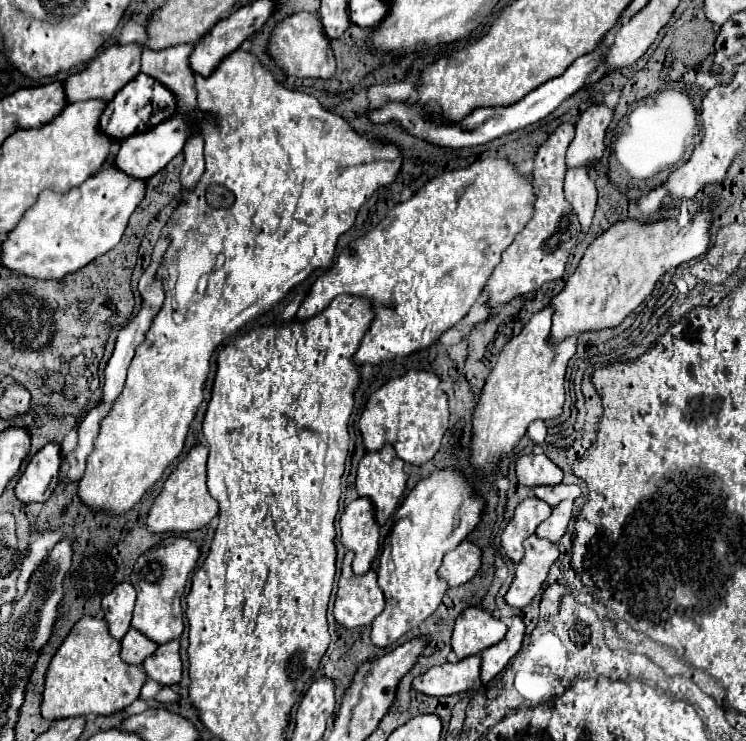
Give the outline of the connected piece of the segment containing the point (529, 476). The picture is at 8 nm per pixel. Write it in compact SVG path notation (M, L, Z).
M524 455L516 461L516 477L524 487L558 485L562 481L562 469L552 463L546 455Z

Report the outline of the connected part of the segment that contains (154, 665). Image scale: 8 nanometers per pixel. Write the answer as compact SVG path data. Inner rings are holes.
M174 639L166 645L160 645L156 653L152 653L142 663L146 675L162 685L180 683L182 677L182 659L180 659L180 641Z

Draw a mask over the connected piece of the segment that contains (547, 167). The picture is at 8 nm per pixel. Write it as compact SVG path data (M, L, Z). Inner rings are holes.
M562 123L546 143L540 145L534 157L534 171L532 171L532 183L536 189L536 201L534 201L534 217L528 221L528 225L514 237L514 241L504 249L502 261L496 265L492 277L488 279L484 291L486 291L486 305L492 309L502 307L504 303L510 303L518 295L532 293L540 289L548 281L556 281L564 275L566 261L570 257L572 247L578 243L580 237L580 223L574 217L572 207L564 199L562 183L564 183L564 157L570 141L574 139L574 127L570 123Z

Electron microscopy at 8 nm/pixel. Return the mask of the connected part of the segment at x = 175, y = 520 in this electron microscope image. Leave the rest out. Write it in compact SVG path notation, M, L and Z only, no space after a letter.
M196 443L170 473L160 495L154 499L154 505L148 515L148 529L152 533L168 533L168 531L184 533L202 529L218 515L218 503L210 497L206 487L206 459L208 459L208 447Z

